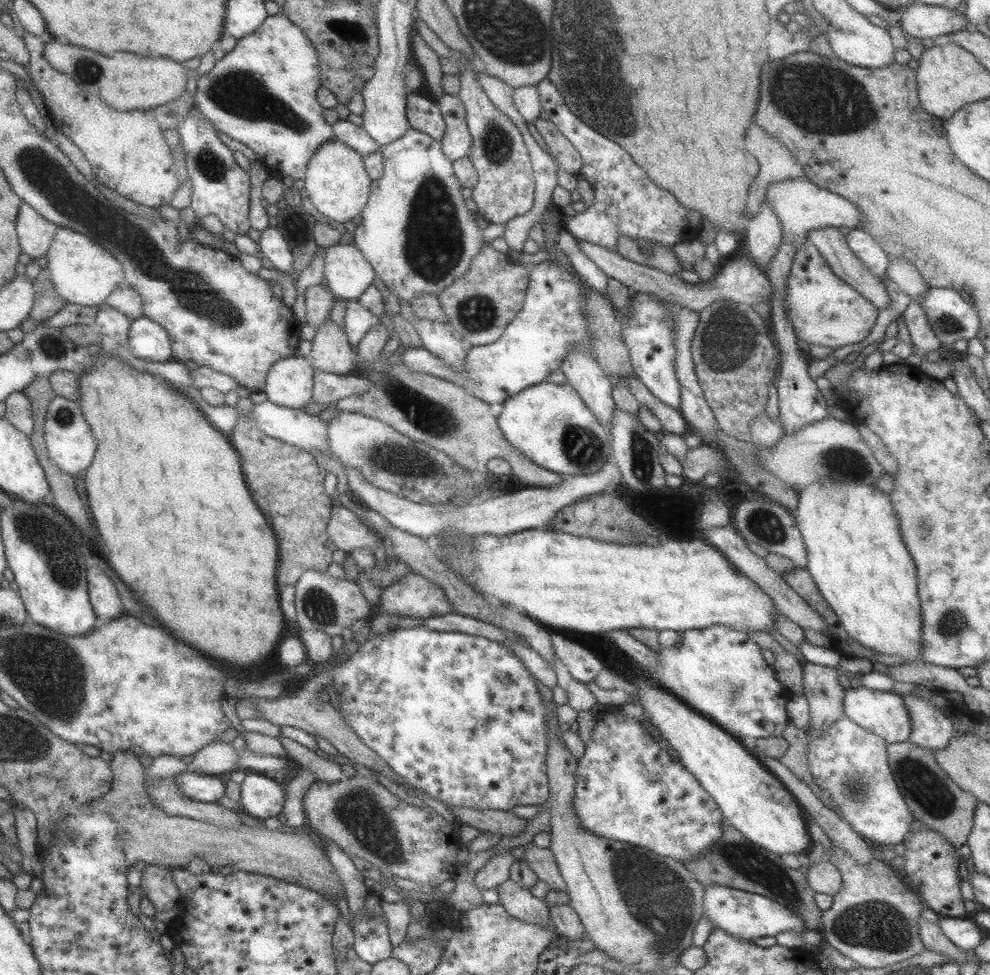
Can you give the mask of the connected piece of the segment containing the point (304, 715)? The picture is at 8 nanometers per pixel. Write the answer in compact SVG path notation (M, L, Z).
M325 664L314 677L309 677L307 681L305 681L302 687L295 692L295 696L277 697L275 699L256 698L257 710L262 714L262 718L271 722L271 724L277 726L292 726L293 728L299 728L299 730L307 732L309 735L317 735L335 747L338 753L347 757L351 762L373 770L373 773L377 772L382 776L388 777L388 779L396 784L398 784L398 782L406 784L403 778L397 777L377 754L373 753L367 746L364 746L360 742L357 735L352 732L351 727L345 722L344 718L341 717L340 712L336 708L329 702L323 702L319 698L321 689L331 682L331 671L332 668Z

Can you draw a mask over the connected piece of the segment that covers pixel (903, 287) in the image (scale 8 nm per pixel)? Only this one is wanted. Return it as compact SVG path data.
M903 259L888 261L884 276L897 286L898 291L909 296L911 301L923 298L923 294L929 290L929 287L921 281L921 277L919 277L915 267L909 265Z

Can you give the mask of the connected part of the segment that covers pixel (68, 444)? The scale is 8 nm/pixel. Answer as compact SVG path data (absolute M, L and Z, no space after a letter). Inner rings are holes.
M56 395L49 401L43 423L42 437L48 457L53 461L53 464L59 470L71 476L85 470L96 451L93 433L82 417L77 401L71 401Z

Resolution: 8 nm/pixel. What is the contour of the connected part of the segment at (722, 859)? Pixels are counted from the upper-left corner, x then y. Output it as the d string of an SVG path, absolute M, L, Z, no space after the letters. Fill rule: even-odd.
M725 819L720 820L721 834L715 842L706 848L698 857L691 857L685 862L685 868L695 874L697 882L705 886L726 886L762 894L764 897L787 905L803 920L805 929L819 932L821 911L816 907L814 894L816 893L798 870L785 868L775 853L761 848L748 841L736 828Z

